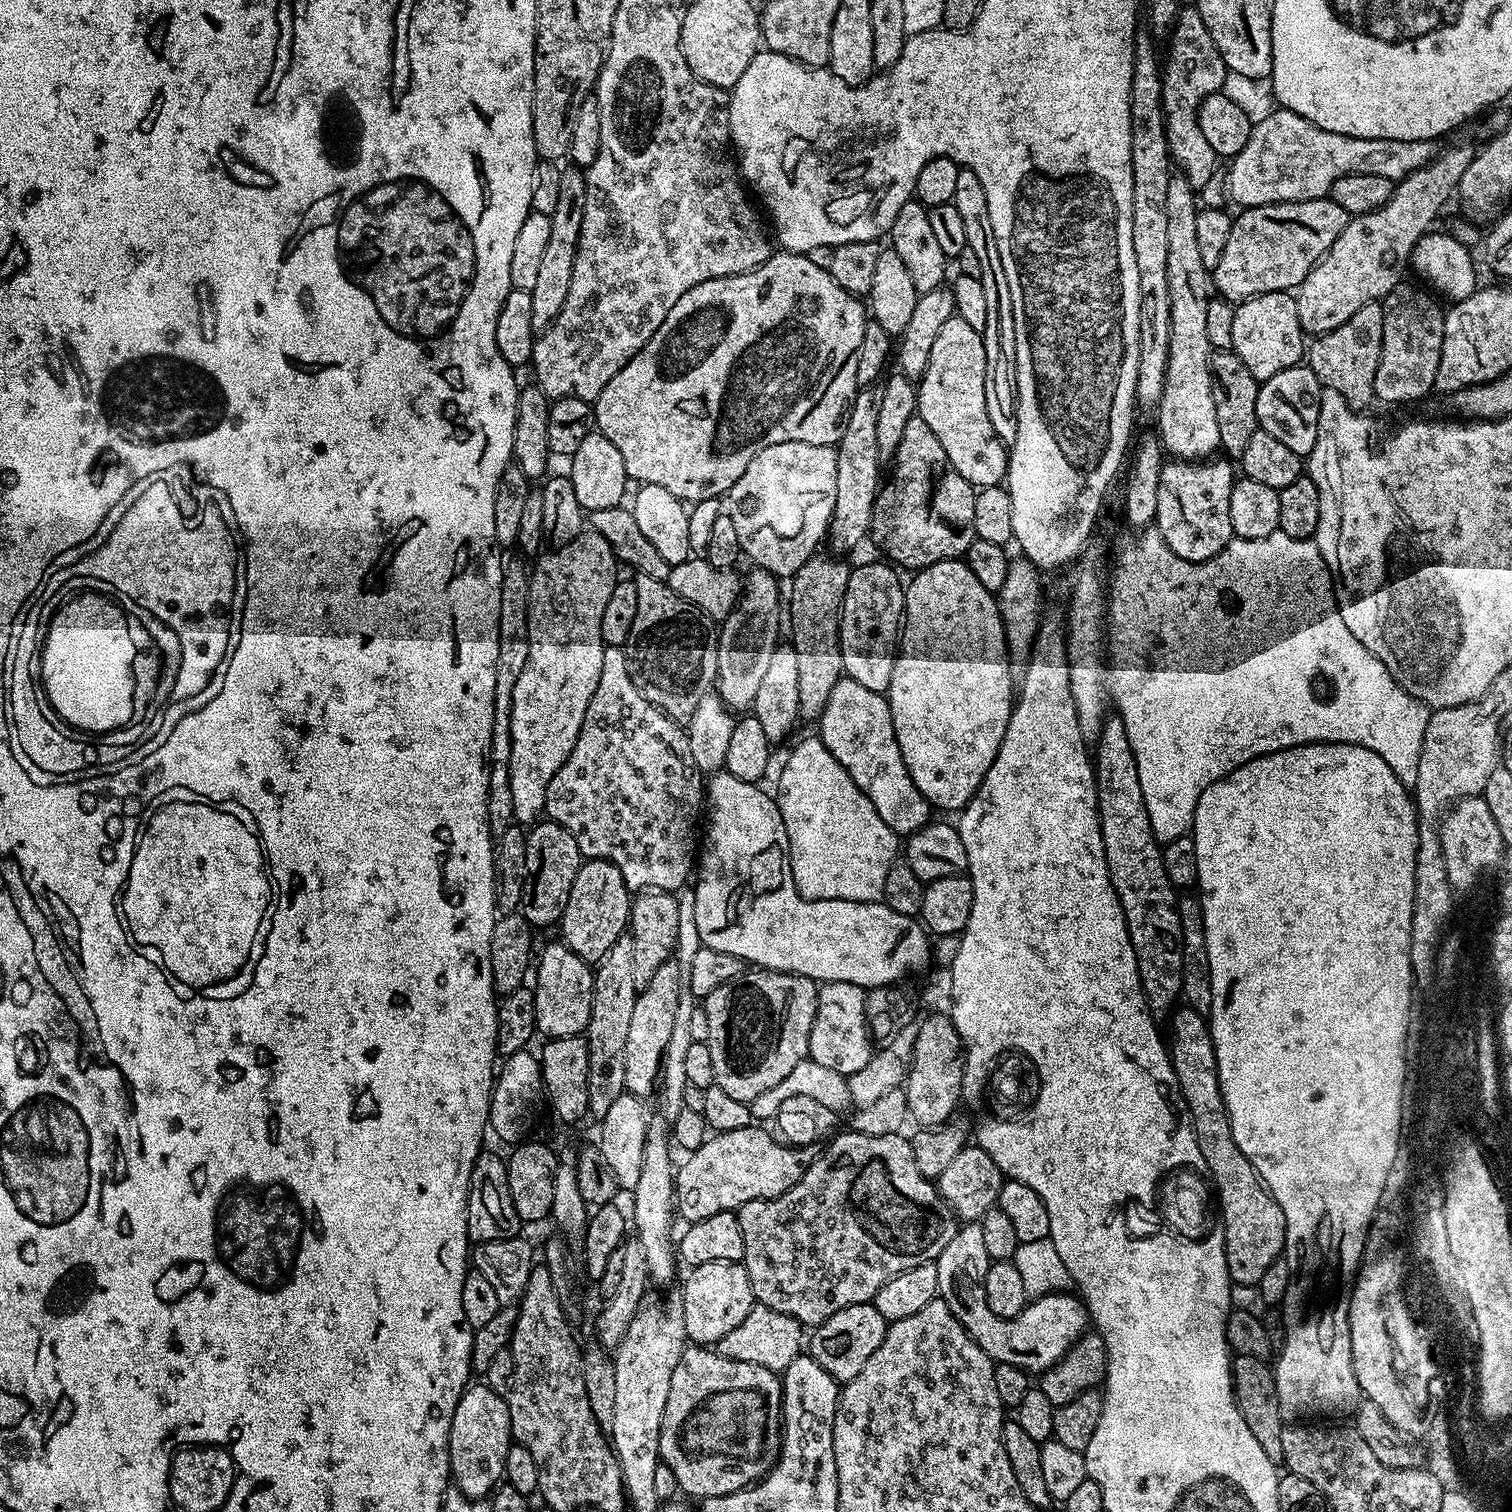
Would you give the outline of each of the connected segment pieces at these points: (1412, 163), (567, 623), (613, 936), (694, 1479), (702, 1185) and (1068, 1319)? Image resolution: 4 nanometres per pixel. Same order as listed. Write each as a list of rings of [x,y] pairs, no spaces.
[[[1277,107],[1268,118],[1255,121],[1250,142],[1234,157],[1228,168],[1228,196],[1241,209],[1257,208],[1263,204],[1293,204],[1303,200],[1322,200],[1331,193],[1338,178],[1346,174],[1379,174],[1393,182],[1405,180],[1414,170],[1426,166],[1438,154],[1437,145],[1430,140],[1383,140],[1382,138],[1354,138],[1322,130],[1314,122]]]
[[[591,530],[581,532],[568,544],[543,556],[539,557],[540,565],[530,572],[530,654],[522,675],[514,684],[510,710],[510,798],[514,798],[514,817],[524,826],[531,825],[544,812],[550,778],[554,778],[566,758],[570,758],[586,718],[586,706],[590,706],[590,698],[594,698],[594,690],[598,690],[598,674],[602,674],[602,654],[606,647],[602,638],[602,610],[606,610],[610,590],[614,590],[618,579],[618,561],[610,542]]]
[[[585,859],[570,890],[569,902],[562,914],[558,930],[559,939],[567,948],[574,950],[578,958],[589,962],[603,961],[614,942],[625,935],[632,915],[633,897],[630,895],[626,882],[609,860]]]
[[[688,1346],[678,1358],[678,1364],[671,1375],[670,1390],[665,1413],[662,1414],[660,1458],[663,1464],[670,1466],[670,1470],[674,1470],[676,1486],[681,1493],[685,1492],[688,1496],[700,1496],[699,1498],[729,1496],[738,1490],[749,1488],[760,1477],[765,1476],[768,1469],[776,1463],[777,1452],[782,1443],[782,1401],[784,1398],[782,1380],[777,1373],[766,1370],[766,1366],[754,1366],[754,1362],[738,1362],[734,1358],[726,1358],[721,1352],[708,1346]]]
[[[749,1126],[709,1135],[701,1148],[687,1153],[688,1161],[675,1169],[674,1204],[679,1219],[681,1216],[688,1224],[702,1222],[702,1218],[738,1210],[746,1202],[781,1196],[800,1181],[806,1165],[813,1159],[813,1149],[781,1142],[771,1131],[763,1132],[760,1128],[763,1127]]]
[[[979,1222],[965,1223],[957,1229],[954,1238],[950,1240],[949,1246],[946,1246],[938,1260],[935,1261],[938,1270],[939,1295],[950,1306],[950,1310],[955,1317],[962,1322],[963,1328],[970,1334],[972,1340],[995,1363],[1016,1365],[1027,1372],[1041,1372],[1052,1367],[1057,1361],[1063,1359],[1065,1353],[1085,1333],[1090,1322],[1087,1307],[1073,1293],[1052,1293],[1026,1304],[1023,1311],[1016,1315],[1014,1319],[998,1318],[990,1310],[989,1303],[986,1302],[985,1280],[991,1263],[992,1261],[986,1252],[986,1241],[983,1239],[982,1226]]]

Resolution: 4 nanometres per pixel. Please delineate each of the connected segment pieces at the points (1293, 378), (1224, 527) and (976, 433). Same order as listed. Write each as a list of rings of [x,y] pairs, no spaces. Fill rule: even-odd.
[[[1307,366],[1287,368],[1274,378],[1263,381],[1258,390],[1256,423],[1266,434],[1274,434],[1278,442],[1290,446],[1294,454],[1306,458],[1314,450],[1318,438],[1318,414],[1320,413],[1321,382],[1314,370]]]
[[[1209,458],[1203,462],[1173,459],[1165,463],[1160,481],[1158,482],[1158,510],[1154,521],[1155,531],[1162,534],[1166,546],[1178,558],[1189,560],[1199,564],[1203,560],[1209,560],[1220,555],[1220,551],[1227,546],[1232,539],[1232,527],[1230,526],[1230,490],[1234,483],[1232,468],[1229,461]]]
[[[954,315],[946,326],[942,326],[937,341],[934,342],[934,350],[930,350],[930,362],[926,366],[924,375],[918,381],[916,394],[916,410],[934,430],[938,442],[946,449],[954,470],[966,478],[972,487],[979,490],[982,488],[995,488],[1005,483],[1008,474],[1009,449],[994,434],[994,426],[990,426],[990,414],[986,414],[986,346],[981,332],[969,326],[961,316]]]

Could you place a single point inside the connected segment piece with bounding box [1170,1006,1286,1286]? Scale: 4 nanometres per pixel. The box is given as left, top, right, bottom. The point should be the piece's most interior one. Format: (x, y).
(1254, 1230)

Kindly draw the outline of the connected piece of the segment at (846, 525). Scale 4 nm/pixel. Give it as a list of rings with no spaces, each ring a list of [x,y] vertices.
[[[881,383],[867,385],[859,389],[852,408],[845,419],[843,436],[836,445],[837,493],[832,520],[829,524],[827,541],[831,553],[844,556],[852,551],[867,535],[871,533],[873,506],[882,487],[880,480],[880,463],[882,457],[878,450],[878,417],[883,405],[885,388]]]

